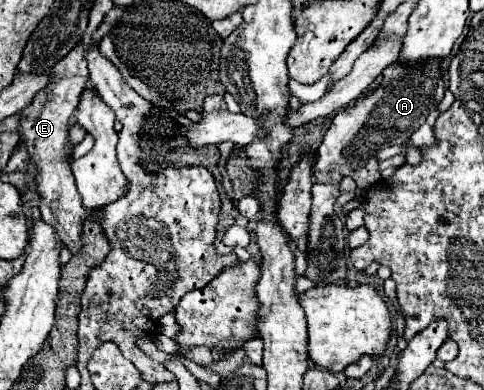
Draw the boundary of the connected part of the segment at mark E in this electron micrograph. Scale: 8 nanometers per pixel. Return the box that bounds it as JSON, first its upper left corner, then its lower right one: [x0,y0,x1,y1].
[20,46,88,254]

